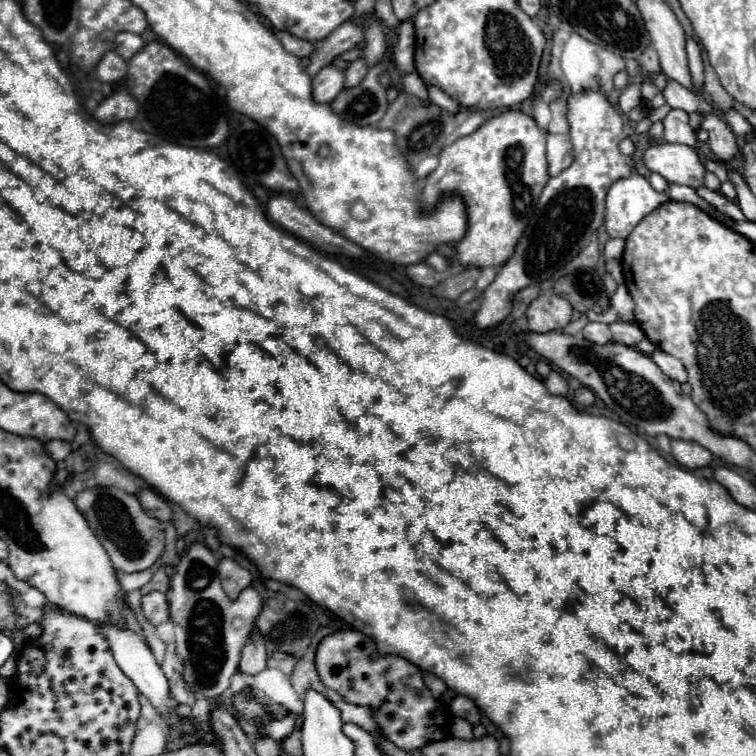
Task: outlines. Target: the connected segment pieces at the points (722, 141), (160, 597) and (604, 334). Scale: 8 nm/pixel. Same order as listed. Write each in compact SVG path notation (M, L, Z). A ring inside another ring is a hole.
M705 114L701 128L709 132L709 150L711 150L711 156L715 160L731 162L741 152L737 138L729 132L727 124L719 116Z
M149 592L141 598L141 610L143 616L151 622L151 624L161 624L169 618L169 604L167 604L167 596L163 592Z
M589 322L583 328L583 338L595 344L607 344L611 340L611 332L609 332L609 326L603 322Z

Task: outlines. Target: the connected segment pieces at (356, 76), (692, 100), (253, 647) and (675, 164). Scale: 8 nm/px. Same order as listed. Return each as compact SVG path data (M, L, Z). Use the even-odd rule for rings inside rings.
M357 58L355 62L351 62L349 68L347 68L347 72L345 72L345 88L359 86L361 80L363 80L363 76L367 74L367 70L369 68L367 68L367 64L365 64L363 58Z
M667 78L663 96L671 108L681 108L685 112L711 112L711 106L703 94L699 96L693 90L681 86L679 82L675 82L671 78Z
M253 628L247 644L241 650L241 664L239 670L245 674L257 674L267 668L267 654L265 654L265 640L259 636L259 630Z
M651 142L643 152L643 162L651 172L661 174L667 182L703 186L705 166L699 162L693 148L685 144Z

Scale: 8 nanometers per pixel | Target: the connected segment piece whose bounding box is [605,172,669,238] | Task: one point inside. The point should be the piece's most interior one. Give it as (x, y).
(630, 199)

